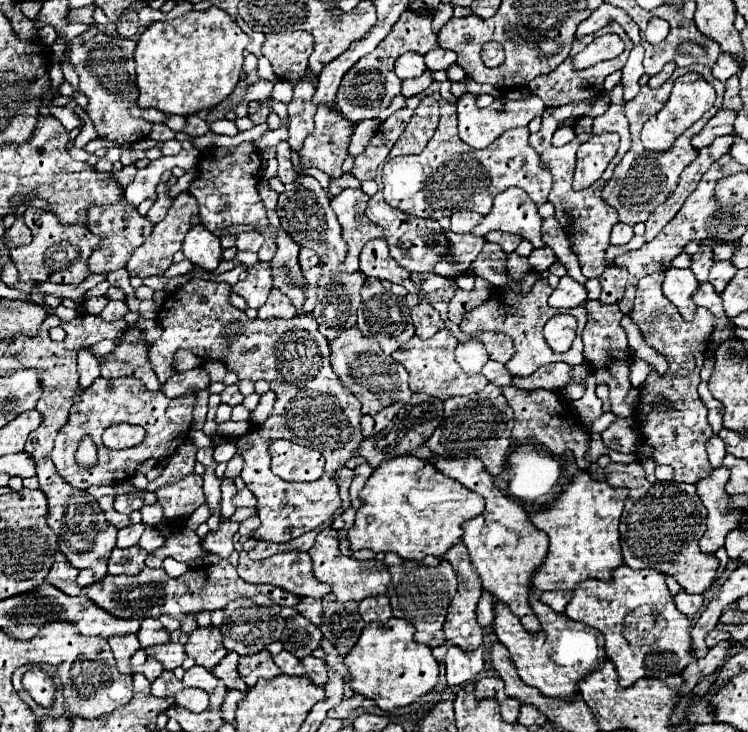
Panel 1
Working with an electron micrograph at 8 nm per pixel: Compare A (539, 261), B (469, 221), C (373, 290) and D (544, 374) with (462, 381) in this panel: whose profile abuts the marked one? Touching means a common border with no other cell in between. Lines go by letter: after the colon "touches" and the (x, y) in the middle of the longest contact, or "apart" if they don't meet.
A: apart
B: apart
C: touches (403, 344)
D: apart

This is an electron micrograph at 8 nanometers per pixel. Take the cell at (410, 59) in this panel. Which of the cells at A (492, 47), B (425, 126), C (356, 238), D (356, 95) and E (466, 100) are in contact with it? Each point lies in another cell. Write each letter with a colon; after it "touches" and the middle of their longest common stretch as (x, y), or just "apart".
A: apart
B: apart
C: apart
D: touches (398, 57)
E: apart

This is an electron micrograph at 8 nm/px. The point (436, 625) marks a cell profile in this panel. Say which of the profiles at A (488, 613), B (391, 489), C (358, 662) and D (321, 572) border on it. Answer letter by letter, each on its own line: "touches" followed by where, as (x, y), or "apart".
A: apart
B: touches (413, 560)
C: touches (414, 631)
D: touches (390, 576)

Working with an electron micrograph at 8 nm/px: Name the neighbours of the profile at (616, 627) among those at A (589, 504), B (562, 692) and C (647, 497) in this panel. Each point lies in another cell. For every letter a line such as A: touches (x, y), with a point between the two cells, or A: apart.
A: touches (599, 579)
B: touches (584, 624)
C: touches (644, 567)

